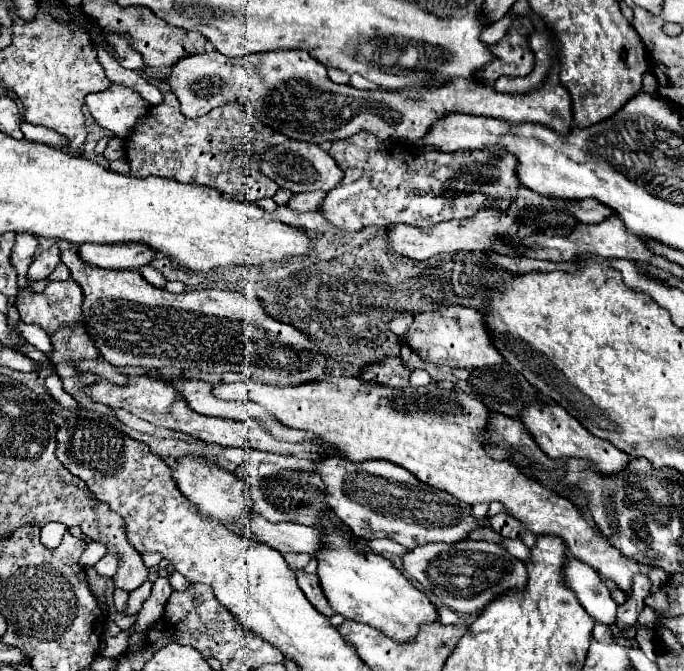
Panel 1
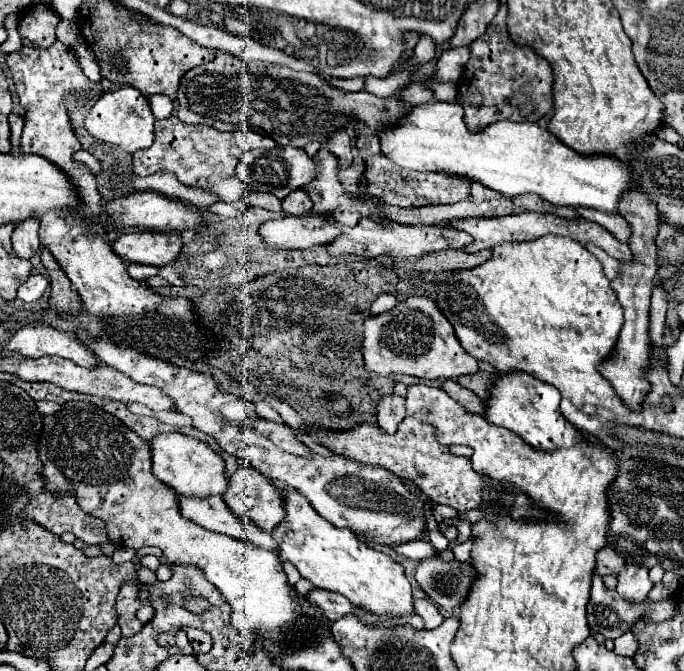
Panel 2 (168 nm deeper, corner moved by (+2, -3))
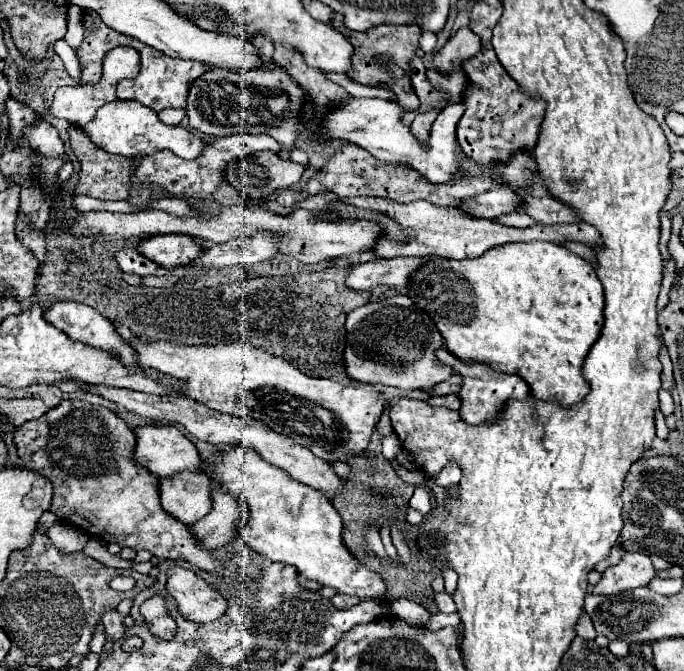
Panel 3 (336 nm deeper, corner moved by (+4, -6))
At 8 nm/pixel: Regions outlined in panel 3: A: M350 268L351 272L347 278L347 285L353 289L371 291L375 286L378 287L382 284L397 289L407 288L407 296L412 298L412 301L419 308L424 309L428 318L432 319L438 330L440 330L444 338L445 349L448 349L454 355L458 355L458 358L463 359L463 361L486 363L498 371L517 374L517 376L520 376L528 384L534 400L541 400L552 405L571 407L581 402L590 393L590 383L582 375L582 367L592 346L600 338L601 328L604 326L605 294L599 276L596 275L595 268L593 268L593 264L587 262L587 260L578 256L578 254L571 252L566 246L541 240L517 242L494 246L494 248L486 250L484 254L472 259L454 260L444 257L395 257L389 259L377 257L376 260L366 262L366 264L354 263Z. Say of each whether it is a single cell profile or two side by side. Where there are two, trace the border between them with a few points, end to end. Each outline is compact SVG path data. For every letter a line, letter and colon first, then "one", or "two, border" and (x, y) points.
A: two, border (430, 258), (409, 278), (407, 287)

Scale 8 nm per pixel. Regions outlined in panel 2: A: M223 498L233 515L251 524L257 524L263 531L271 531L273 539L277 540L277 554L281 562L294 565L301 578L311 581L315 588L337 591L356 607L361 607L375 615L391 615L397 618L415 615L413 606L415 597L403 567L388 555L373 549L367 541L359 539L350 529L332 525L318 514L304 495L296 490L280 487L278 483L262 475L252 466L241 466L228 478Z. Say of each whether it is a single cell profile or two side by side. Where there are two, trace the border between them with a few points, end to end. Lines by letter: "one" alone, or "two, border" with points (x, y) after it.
A: two, border (280, 487), (284, 517), (271, 531)

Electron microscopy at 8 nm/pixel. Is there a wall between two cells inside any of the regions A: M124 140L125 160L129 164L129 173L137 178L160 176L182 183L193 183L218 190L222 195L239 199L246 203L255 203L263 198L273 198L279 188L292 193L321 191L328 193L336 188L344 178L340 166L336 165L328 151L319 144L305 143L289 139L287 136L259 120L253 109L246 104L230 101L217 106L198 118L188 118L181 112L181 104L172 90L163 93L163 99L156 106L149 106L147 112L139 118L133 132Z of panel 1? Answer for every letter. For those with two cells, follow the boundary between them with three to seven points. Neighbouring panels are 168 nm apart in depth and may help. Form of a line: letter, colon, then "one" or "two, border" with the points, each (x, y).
A: two, border (288, 139), (270, 147), (257, 163), (258, 168), (279, 187)

